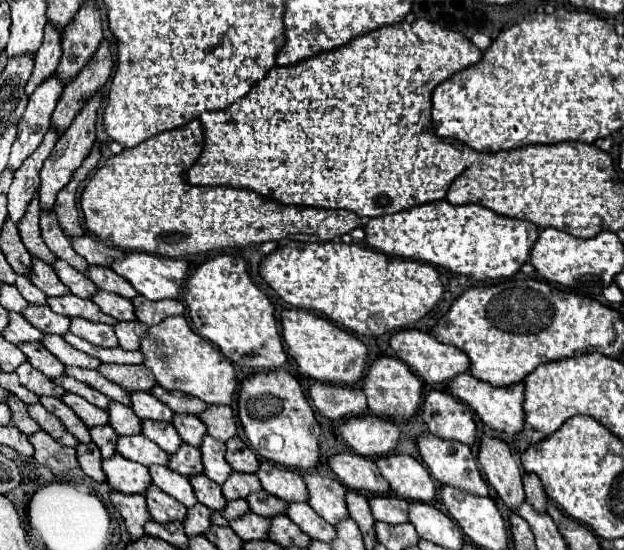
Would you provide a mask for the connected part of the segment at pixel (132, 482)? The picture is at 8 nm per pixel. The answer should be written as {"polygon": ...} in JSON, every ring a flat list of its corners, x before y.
{"polygon":[[120,454,102,460,102,470,106,472,108,484,124,494,146,494,148,484,152,484,146,466,126,460]]}

